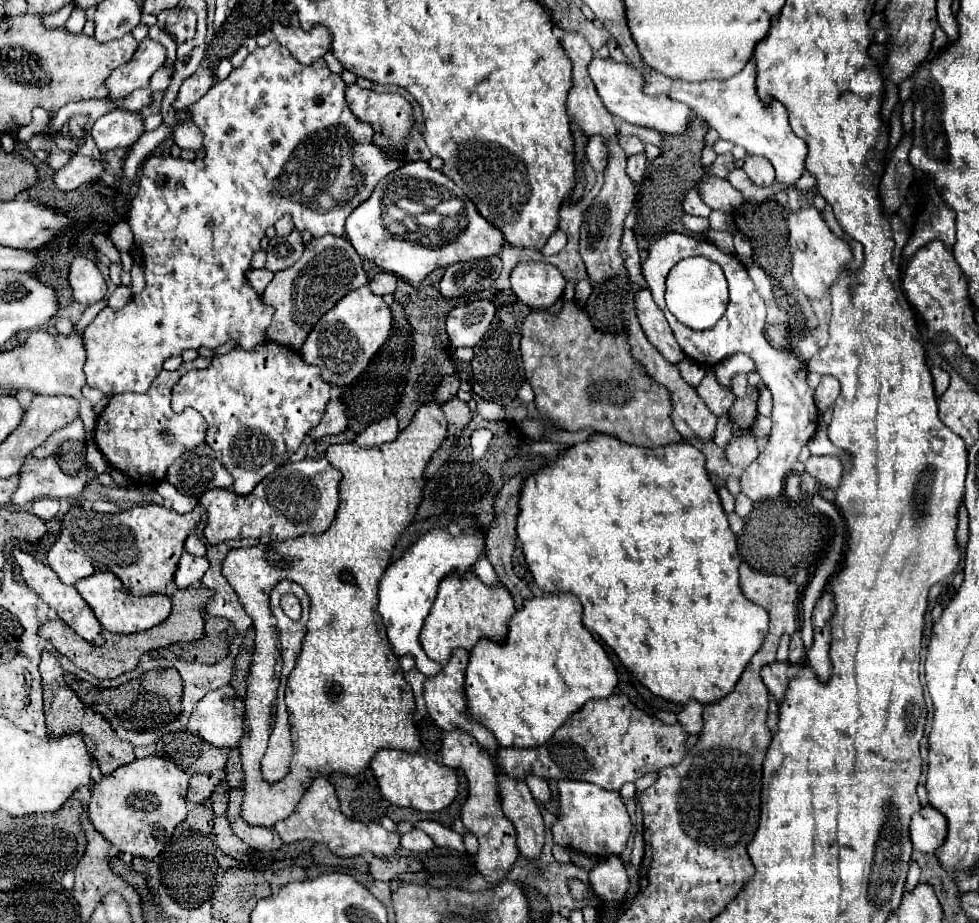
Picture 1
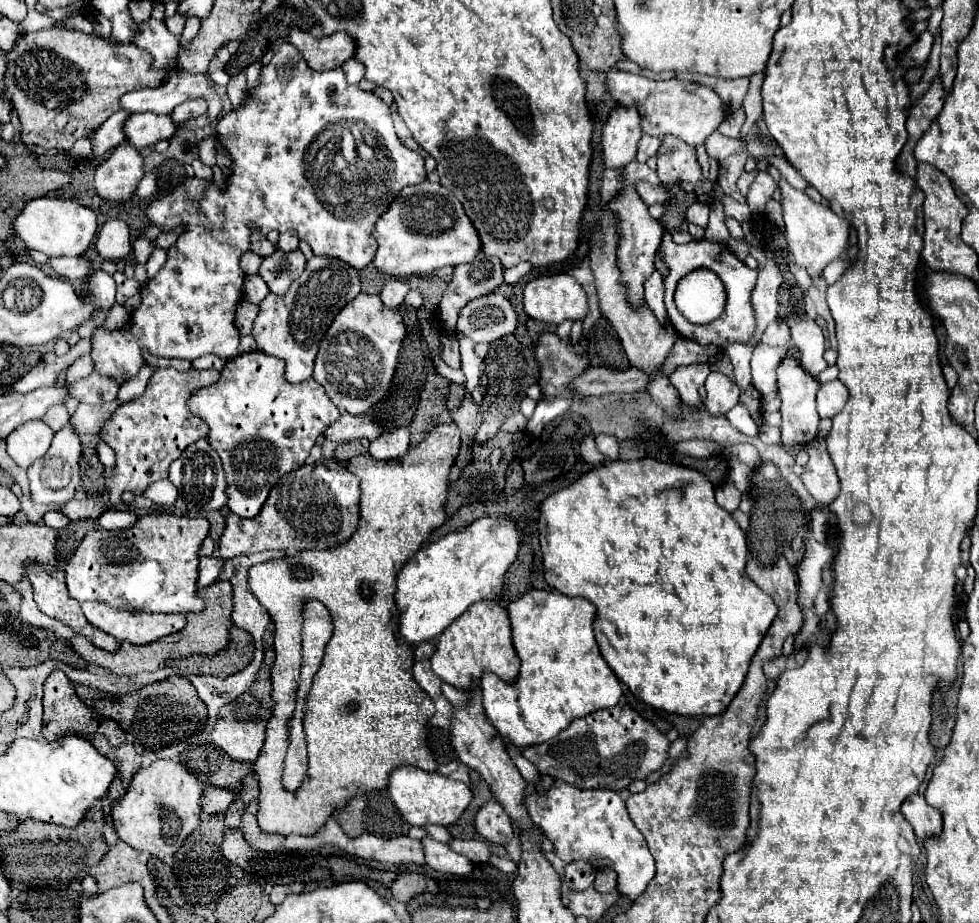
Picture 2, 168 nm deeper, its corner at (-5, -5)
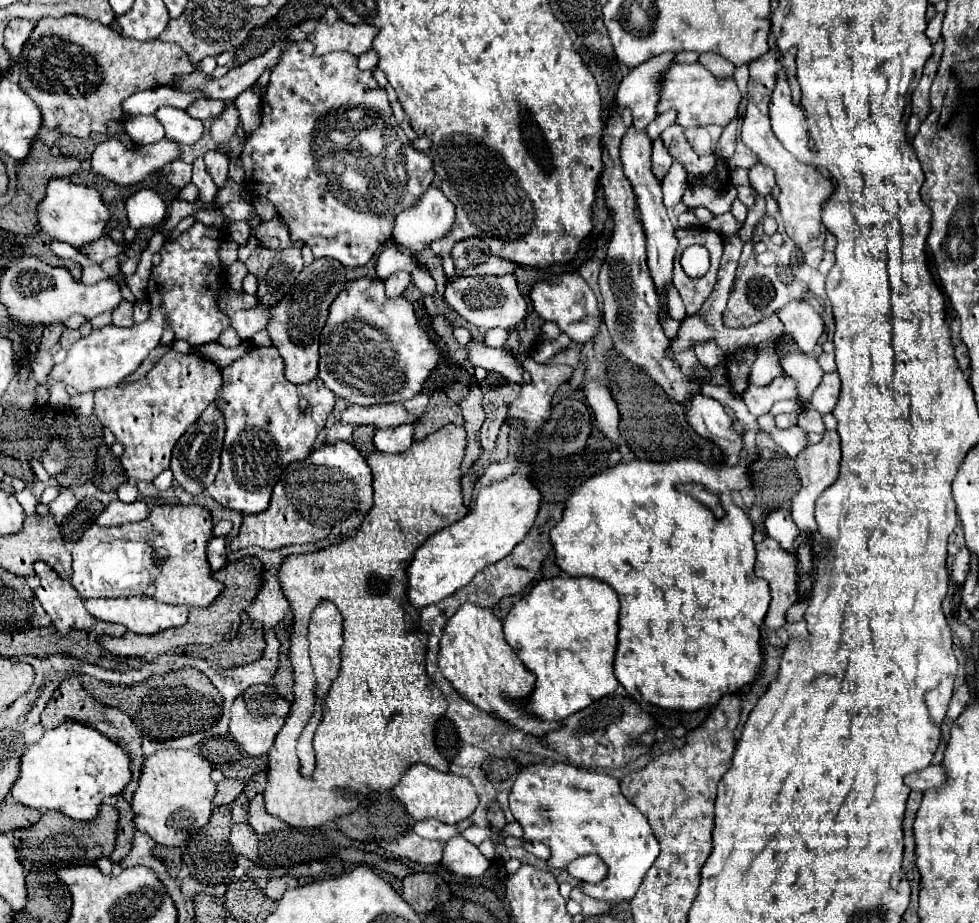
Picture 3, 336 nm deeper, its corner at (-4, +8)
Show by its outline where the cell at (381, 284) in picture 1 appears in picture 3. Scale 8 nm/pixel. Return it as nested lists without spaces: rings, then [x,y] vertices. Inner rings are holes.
[[[396,272],[396,274],[392,274],[390,278],[386,278],[384,284],[386,284],[386,296],[388,296],[388,298],[396,298],[396,296],[400,296],[400,294],[406,290],[406,286],[410,284],[410,274],[406,274],[406,272]]]

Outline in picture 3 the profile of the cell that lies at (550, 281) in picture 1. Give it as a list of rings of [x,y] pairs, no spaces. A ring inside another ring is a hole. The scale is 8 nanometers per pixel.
[[[564,272],[558,276],[552,276],[548,280],[540,280],[530,290],[530,300],[534,304],[534,310],[544,318],[552,320],[560,326],[562,332],[566,332],[576,342],[588,342],[596,336],[598,322],[600,322],[600,310],[594,292],[586,284],[586,280],[578,272]]]

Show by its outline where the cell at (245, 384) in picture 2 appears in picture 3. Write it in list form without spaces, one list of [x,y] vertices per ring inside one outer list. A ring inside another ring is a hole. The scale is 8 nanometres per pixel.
[[[252,346],[242,358],[222,368],[222,390],[216,406],[224,416],[226,436],[220,472],[214,484],[208,486],[208,494],[222,506],[242,514],[264,512],[282,470],[290,462],[308,456],[334,402],[336,396],[320,378],[306,384],[290,384],[274,346]]]

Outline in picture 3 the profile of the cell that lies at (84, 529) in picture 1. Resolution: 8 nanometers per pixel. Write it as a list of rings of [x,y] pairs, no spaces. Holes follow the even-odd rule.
[[[160,504],[154,506],[144,522],[102,528],[96,522],[72,548],[72,578],[70,584],[86,598],[128,598],[150,596],[164,604],[210,606],[222,592],[222,584],[212,580],[212,570],[206,560],[206,542],[212,538],[212,516],[198,504]]]

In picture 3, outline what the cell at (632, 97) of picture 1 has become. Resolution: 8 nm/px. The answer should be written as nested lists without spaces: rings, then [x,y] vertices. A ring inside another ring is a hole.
[[[670,64],[664,72],[660,82],[660,102],[658,114],[666,110],[676,110],[678,124],[682,128],[690,126],[706,126],[706,124],[720,124],[726,126],[734,116],[738,116],[738,102],[740,92],[736,88],[734,78],[716,78],[704,66],[696,64]]]

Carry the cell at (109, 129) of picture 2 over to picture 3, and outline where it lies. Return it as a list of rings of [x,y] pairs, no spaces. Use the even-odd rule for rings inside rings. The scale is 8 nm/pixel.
[[[162,86],[162,88],[138,92],[132,98],[126,98],[122,102],[122,112],[124,112],[124,116],[154,114],[162,106],[176,106],[176,108],[186,110],[186,106],[194,98],[202,98],[202,96],[200,94],[188,96],[188,94],[182,94],[182,92],[174,92],[174,88],[170,88],[170,86]]]

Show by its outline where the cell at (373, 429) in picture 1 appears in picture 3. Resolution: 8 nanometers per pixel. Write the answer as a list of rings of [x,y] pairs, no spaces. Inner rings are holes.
[[[404,424],[390,430],[376,430],[374,446],[382,452],[404,452],[412,444],[412,424]]]

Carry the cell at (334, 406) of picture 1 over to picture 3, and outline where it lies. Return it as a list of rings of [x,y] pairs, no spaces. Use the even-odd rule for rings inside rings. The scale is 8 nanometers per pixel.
[[[380,404],[380,406],[348,406],[340,414],[342,424],[370,424],[374,428],[394,428],[406,422],[416,422],[418,418],[406,412],[402,404]]]

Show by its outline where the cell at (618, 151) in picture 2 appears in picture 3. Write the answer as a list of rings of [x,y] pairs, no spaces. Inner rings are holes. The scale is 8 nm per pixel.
[[[672,52],[654,56],[652,60],[632,68],[632,72],[626,78],[622,78],[616,92],[616,108],[628,108],[632,112],[636,130],[644,130],[646,124],[650,124],[656,118],[656,104],[660,98],[658,82],[672,58]]]

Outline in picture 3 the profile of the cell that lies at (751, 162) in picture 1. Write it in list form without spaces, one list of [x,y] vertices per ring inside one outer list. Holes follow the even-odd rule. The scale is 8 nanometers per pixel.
[[[754,164],[750,170],[748,170],[748,176],[750,176],[750,186],[754,190],[758,190],[762,196],[768,196],[776,184],[774,180],[774,172],[764,166],[764,164]]]

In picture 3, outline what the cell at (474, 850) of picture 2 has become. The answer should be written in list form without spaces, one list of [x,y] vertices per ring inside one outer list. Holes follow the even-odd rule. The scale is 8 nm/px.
[[[548,758],[518,774],[510,792],[510,810],[522,824],[524,836],[502,836],[502,832],[492,828],[492,836],[488,840],[494,846],[504,844],[506,848],[522,846],[532,840],[544,842],[552,850],[548,864],[554,868],[564,868],[578,856],[600,856],[608,864],[610,874],[600,884],[584,886],[584,894],[600,900],[630,900],[660,854],[660,844],[652,834],[646,816],[622,796],[618,780],[608,774],[588,772]]]

